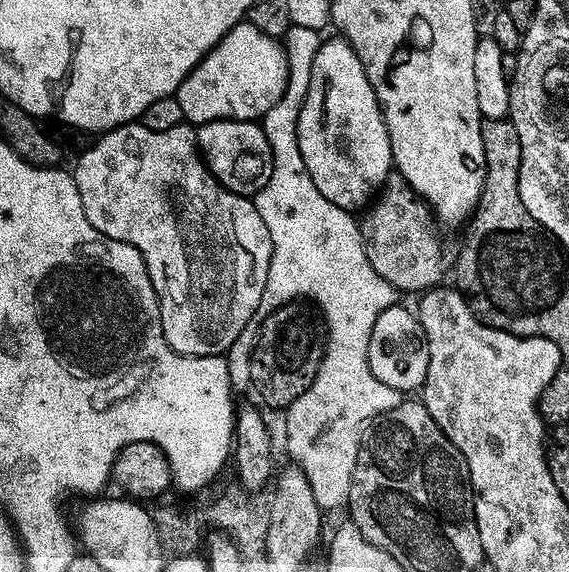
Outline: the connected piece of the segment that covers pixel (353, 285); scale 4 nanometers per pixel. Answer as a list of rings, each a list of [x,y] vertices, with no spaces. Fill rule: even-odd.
[[[291,24],[289,30],[284,37],[284,47],[286,57],[288,58],[288,86],[284,86],[284,94],[280,98],[280,102],[272,106],[268,110],[268,114],[262,117],[260,123],[263,130],[266,131],[268,144],[272,148],[272,178],[268,178],[268,182],[264,185],[264,190],[260,190],[257,196],[253,197],[256,210],[260,214],[260,218],[264,218],[264,226],[268,226],[268,234],[272,238],[272,258],[268,266],[268,282],[264,282],[264,294],[260,298],[260,306],[256,306],[256,314],[252,314],[252,318],[248,322],[248,326],[244,326],[244,330],[236,338],[236,342],[230,347],[228,355],[225,357],[226,365],[228,366],[228,374],[230,375],[230,387],[235,393],[242,392],[245,388],[251,387],[250,382],[250,351],[254,348],[254,339],[258,337],[260,325],[267,320],[278,308],[283,308],[285,304],[293,304],[295,302],[309,302],[320,313],[326,325],[326,353],[320,362],[320,370],[316,374],[316,378],[312,382],[312,386],[308,386],[308,390],[304,390],[304,394],[300,394],[300,398],[296,398],[296,402],[292,402],[289,408],[285,409],[286,416],[286,448],[290,451],[290,460],[295,465],[301,468],[304,475],[307,476],[308,482],[311,483],[312,493],[315,494],[316,502],[323,510],[329,508],[338,508],[347,503],[350,498],[350,483],[352,482],[352,470],[356,466],[356,458],[358,457],[358,448],[362,445],[362,433],[372,418],[376,418],[380,414],[384,414],[384,410],[392,410],[392,406],[400,406],[400,402],[404,399],[403,393],[392,386],[385,385],[384,382],[376,378],[372,372],[372,367],[369,366],[369,340],[373,332],[373,326],[376,320],[383,314],[384,310],[388,310],[396,304],[396,289],[388,283],[384,278],[380,278],[380,274],[376,274],[376,270],[372,270],[372,262],[368,262],[368,254],[366,253],[366,243],[362,241],[362,229],[359,221],[355,219],[351,213],[345,212],[340,206],[332,206],[332,202],[328,202],[328,198],[324,198],[324,194],[320,194],[320,190],[316,190],[316,185],[312,183],[311,175],[308,174],[304,158],[300,155],[300,146],[296,138],[296,126],[298,125],[299,110],[303,108],[304,98],[308,94],[308,81],[312,75],[312,62],[316,59],[316,54],[322,46],[324,36],[322,32],[316,30],[308,30],[308,26],[296,26]]]

